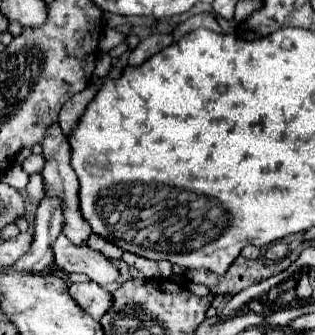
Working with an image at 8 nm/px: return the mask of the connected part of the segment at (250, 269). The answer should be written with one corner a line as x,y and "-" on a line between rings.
292,253
286,259
282,259
280,263
274,263
268,267
248,261
244,257
238,257
222,277
218,273
210,273
208,269
192,269
192,271
186,269
184,277
190,279
192,283
200,283
200,285
208,287
212,295
236,295
238,291
250,287
252,283
260,283
262,279
282,271
284,263
290,265
296,259
296,255
298,253

